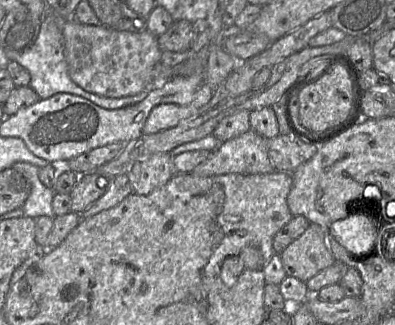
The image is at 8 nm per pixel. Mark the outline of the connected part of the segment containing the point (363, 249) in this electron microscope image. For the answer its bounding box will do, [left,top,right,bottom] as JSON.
[330,209,379,255]

